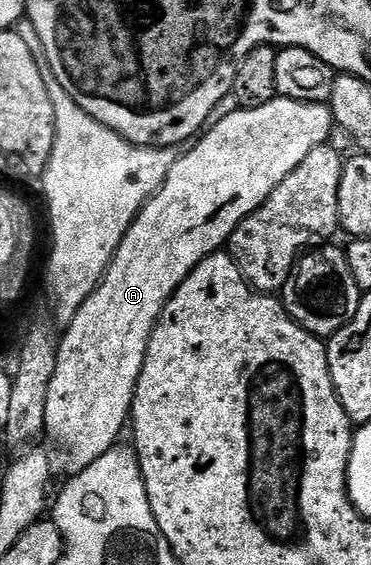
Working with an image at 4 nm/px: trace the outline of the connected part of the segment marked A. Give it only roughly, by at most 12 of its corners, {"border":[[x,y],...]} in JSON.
{"border":[[236,108],[170,167],[56,346],[44,433],[121,440],[177,287],[333,128]]}

